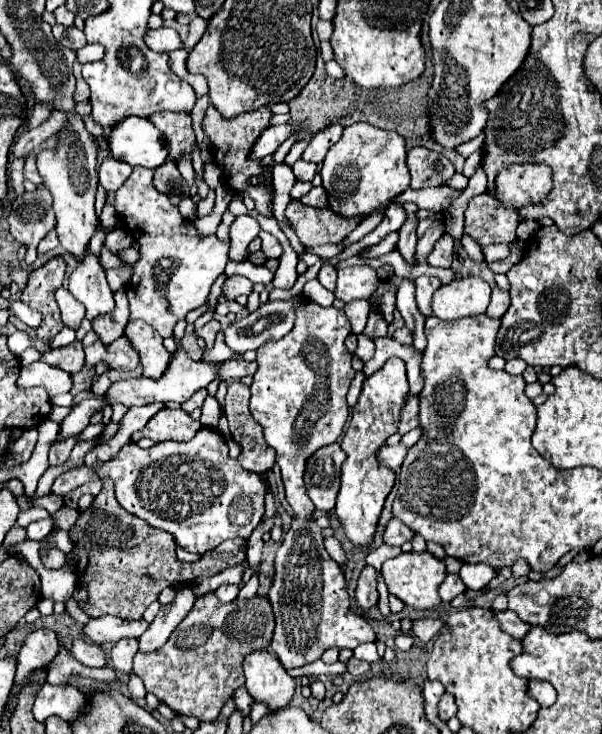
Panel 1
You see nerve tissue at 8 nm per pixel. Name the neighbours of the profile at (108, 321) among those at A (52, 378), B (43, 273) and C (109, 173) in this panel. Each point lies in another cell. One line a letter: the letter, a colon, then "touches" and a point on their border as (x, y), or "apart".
A: apart
B: apart
C: apart

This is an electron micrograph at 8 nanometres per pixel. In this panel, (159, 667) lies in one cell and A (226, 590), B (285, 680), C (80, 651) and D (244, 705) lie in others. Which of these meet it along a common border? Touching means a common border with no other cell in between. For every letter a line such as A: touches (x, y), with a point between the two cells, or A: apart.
A: touches (221, 601)
B: touches (244, 658)
C: apart
D: touches (235, 690)

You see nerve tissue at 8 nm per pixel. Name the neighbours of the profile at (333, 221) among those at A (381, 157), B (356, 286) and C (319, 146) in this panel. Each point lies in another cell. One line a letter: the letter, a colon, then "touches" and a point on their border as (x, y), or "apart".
A: touches (343, 215)
B: apart
C: apart

